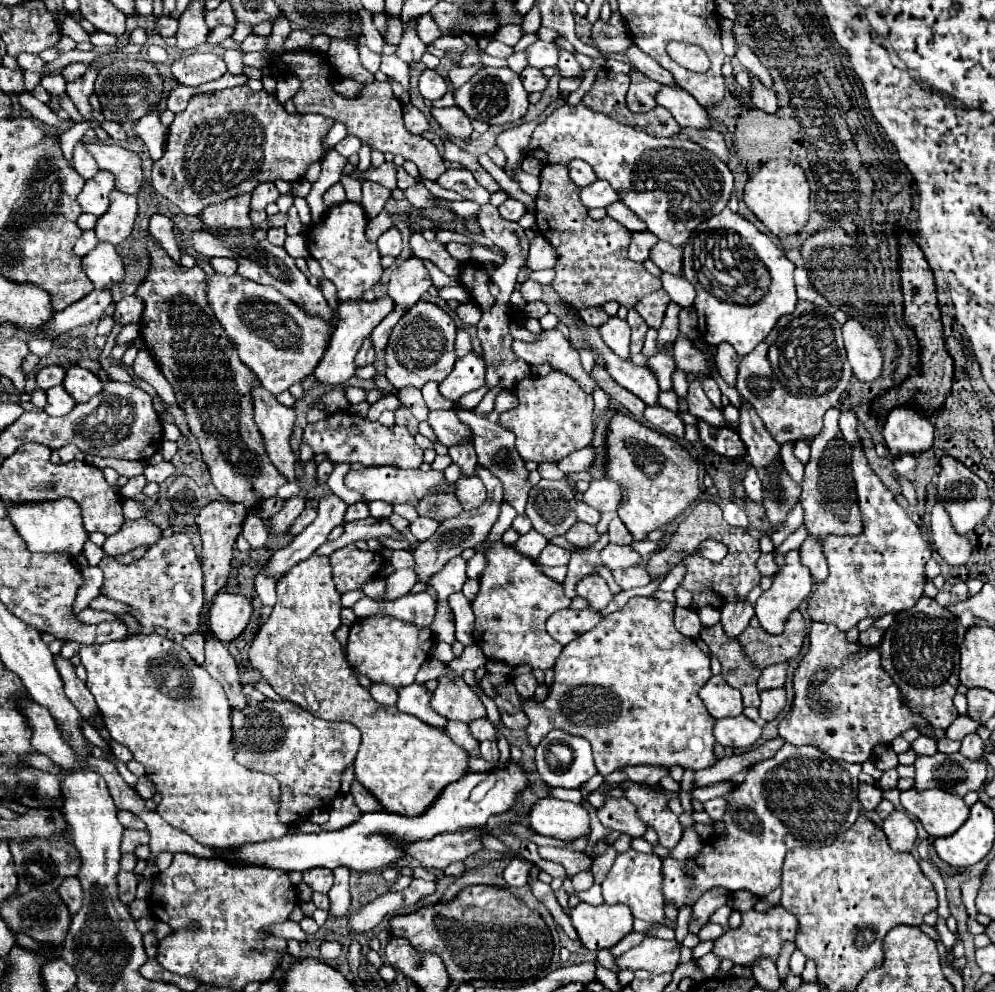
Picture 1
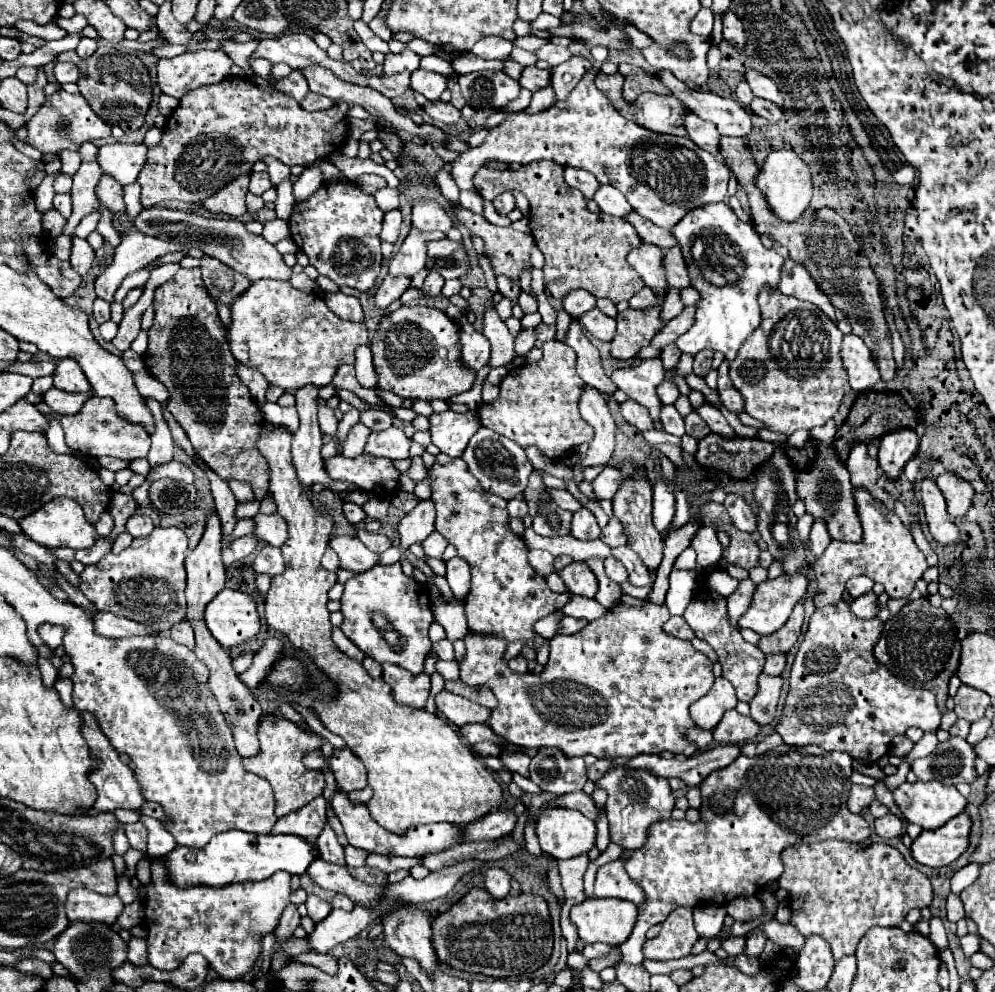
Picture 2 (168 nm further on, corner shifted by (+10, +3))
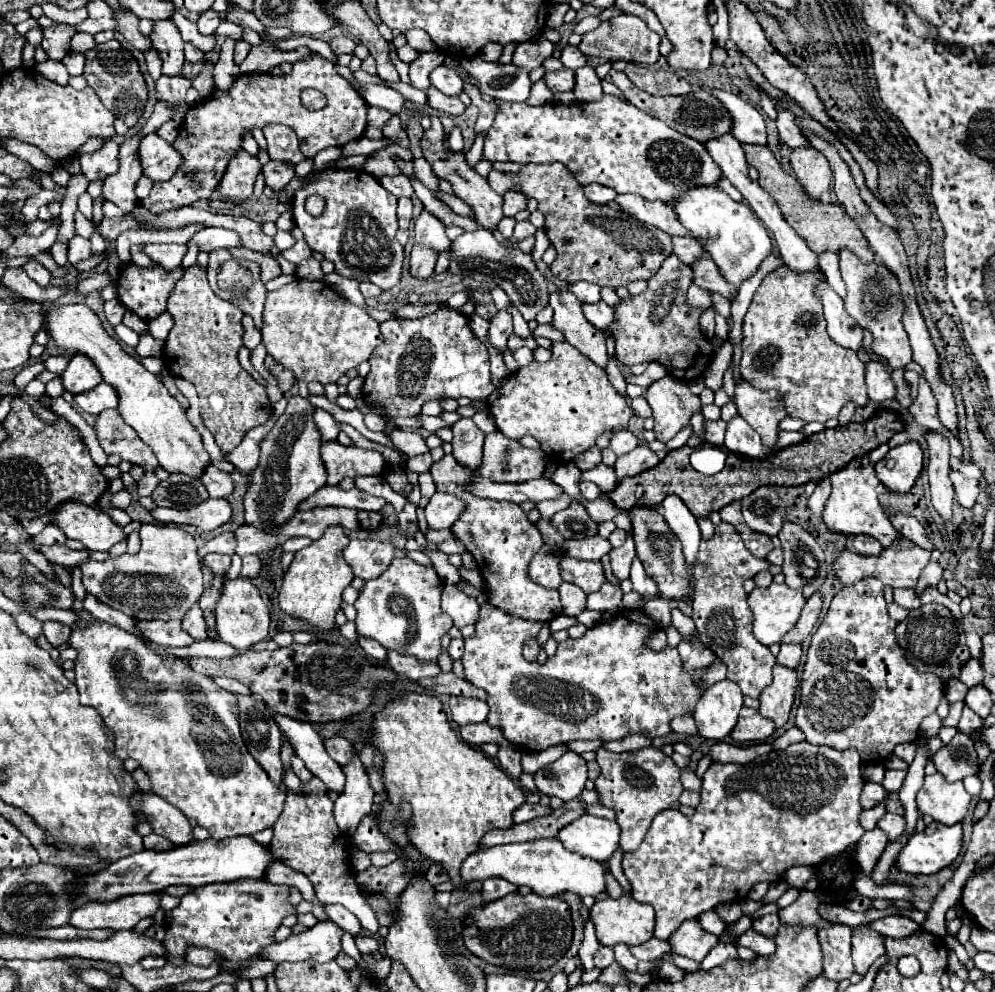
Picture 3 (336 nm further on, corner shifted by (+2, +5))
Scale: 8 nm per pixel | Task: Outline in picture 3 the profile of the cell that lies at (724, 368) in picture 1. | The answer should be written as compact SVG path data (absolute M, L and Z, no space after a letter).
M738 380L734 388L732 402L738 408L738 414L756 430L762 438L762 444L772 450L776 448L776 434L780 432L778 422L786 416L778 392L754 390L746 380Z

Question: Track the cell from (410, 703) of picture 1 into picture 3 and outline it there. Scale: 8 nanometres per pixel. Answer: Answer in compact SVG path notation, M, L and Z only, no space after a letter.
M388 652L388 664L396 674L406 676L408 680L414 680L414 682L418 682L422 678L428 678L428 676L438 676L440 674L438 664L418 662L416 658L400 654L400 652Z

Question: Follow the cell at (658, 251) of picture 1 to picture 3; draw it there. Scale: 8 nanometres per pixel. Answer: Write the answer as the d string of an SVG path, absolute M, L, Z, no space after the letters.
M700 256L694 264L692 264L692 270L694 270L694 284L696 286L702 286L704 290L716 290L720 292L722 296L726 296L728 300L734 298L734 286L730 286L718 272L718 266L706 258L706 256Z

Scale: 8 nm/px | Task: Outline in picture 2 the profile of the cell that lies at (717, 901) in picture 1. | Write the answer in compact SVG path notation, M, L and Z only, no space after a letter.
M678 908L662 924L660 934L648 940L644 946L644 956L650 960L676 960L692 954L692 946L700 938L690 920L692 908Z

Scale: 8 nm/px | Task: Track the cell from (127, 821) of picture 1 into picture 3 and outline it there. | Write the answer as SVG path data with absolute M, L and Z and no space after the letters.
M154 832L144 836L144 848L146 850L170 850L170 846L172 846L172 842L166 842L166 838L162 838Z

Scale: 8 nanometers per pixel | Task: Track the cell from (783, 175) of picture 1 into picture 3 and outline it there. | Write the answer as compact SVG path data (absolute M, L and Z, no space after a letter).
M794 148L790 154L790 166L796 182L808 198L818 200L822 192L830 190L832 170L824 154L814 148Z

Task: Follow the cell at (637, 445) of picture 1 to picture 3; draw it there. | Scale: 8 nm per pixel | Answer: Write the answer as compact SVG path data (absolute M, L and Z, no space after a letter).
M632 508L628 514L632 520L632 538L636 542L636 556L642 560L646 572L656 580L660 596L668 600L686 600L686 596L690 594L690 572L684 564L682 546L674 536L674 532L666 526L662 514L656 508Z

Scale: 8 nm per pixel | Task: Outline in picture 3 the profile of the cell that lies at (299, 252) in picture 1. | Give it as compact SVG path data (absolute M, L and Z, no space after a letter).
M276 232L274 236L274 244L278 250L286 250L286 248L292 248L296 244L296 240L292 238L290 232Z

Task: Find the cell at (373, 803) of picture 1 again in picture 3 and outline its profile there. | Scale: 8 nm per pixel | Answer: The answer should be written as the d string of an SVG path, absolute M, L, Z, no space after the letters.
M332 736L326 738L326 752L332 756L332 760L336 760L340 766L346 766L346 762L350 762L350 758L354 758L356 748L352 742L348 742L342 736Z

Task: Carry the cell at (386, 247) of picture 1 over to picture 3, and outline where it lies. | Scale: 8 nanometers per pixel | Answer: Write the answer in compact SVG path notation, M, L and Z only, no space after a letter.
M400 198L398 200L398 224L400 228L410 228L410 220L412 220L412 202L410 198Z

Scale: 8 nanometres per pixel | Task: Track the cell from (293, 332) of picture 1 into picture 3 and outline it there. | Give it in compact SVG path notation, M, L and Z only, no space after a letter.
M296 280L292 284L282 286L280 290L266 294L264 316L262 316L262 344L266 352L284 368L288 368L296 380L302 382L320 382L320 384L336 384L340 376L344 376L350 368L356 368L360 362L366 362L374 348L382 344L380 322L372 320L362 308L354 306L350 300L340 296L326 282L308 282Z

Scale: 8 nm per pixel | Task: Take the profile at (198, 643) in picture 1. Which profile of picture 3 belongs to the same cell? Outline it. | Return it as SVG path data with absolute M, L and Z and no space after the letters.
M194 606L194 608L190 608L190 612L186 612L186 616L182 620L182 630L186 630L194 640L206 640L208 638L206 622L204 622L200 606Z

